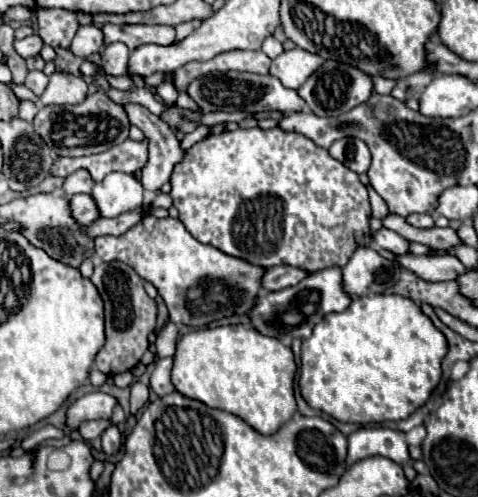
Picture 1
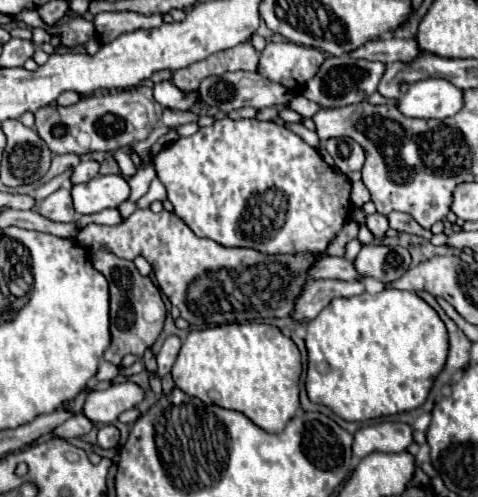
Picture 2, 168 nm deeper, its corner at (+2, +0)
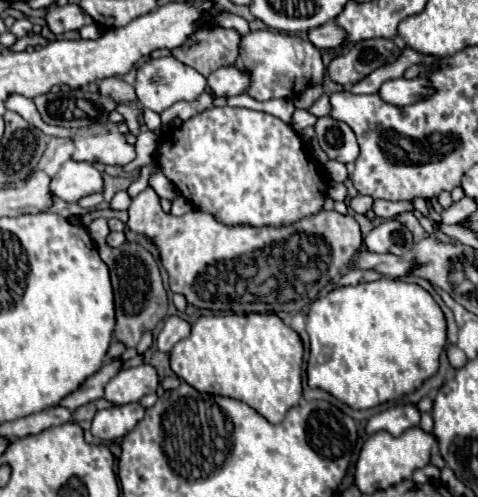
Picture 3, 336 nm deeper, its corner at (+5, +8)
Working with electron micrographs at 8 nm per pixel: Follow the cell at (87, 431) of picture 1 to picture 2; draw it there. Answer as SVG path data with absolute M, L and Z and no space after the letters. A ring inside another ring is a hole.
M77 414L77 416L71 416L67 422L63 422L61 426L57 426L53 430L53 434L57 438L77 438L77 436L83 436L91 430L91 420L87 420L85 414Z

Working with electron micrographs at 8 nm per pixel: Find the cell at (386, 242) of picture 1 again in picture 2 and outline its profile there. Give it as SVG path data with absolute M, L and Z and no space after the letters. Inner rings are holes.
M379 212L365 216L365 226L373 232L373 236L375 236L375 238L383 238L383 236L385 236L385 230L389 228L387 218L385 218L383 214L379 214Z

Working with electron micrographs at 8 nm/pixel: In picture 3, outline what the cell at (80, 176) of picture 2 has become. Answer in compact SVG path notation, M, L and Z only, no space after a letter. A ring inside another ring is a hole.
M96 124L94 128L82 128L74 136L74 154L72 160L76 162L90 162L90 164L128 164L136 158L134 148L128 140L118 132L118 128L108 124Z

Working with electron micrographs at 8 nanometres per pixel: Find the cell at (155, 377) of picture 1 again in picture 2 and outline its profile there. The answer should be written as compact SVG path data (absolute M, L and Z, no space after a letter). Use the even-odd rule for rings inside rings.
M171 334L165 338L163 346L161 346L161 352L157 354L157 364L159 364L159 376L165 376L167 372L171 372L171 366L179 354L179 348L181 348L181 338Z

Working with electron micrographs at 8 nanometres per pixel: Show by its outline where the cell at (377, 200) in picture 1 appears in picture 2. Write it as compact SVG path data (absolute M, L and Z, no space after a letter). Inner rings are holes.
M351 182L351 204L361 208L369 200L371 200L371 196L369 196L367 186L363 182Z

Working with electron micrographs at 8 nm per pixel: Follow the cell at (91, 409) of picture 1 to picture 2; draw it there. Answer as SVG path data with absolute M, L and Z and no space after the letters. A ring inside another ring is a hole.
M127 380L107 390L91 392L83 404L83 414L91 422L113 424L121 412L137 406L141 400L143 400L143 388Z

